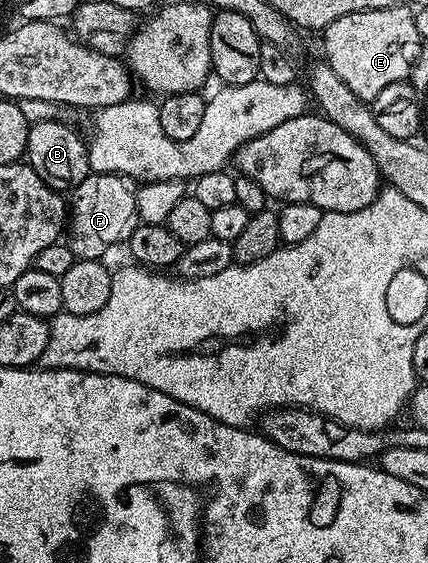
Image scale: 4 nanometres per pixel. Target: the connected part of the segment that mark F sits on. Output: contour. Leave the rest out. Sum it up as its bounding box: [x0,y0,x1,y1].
[68,172,138,260]

